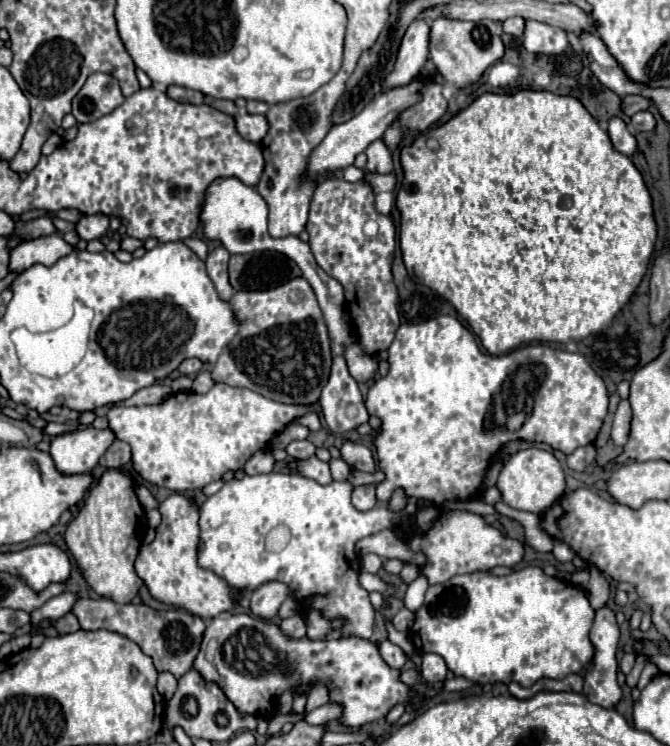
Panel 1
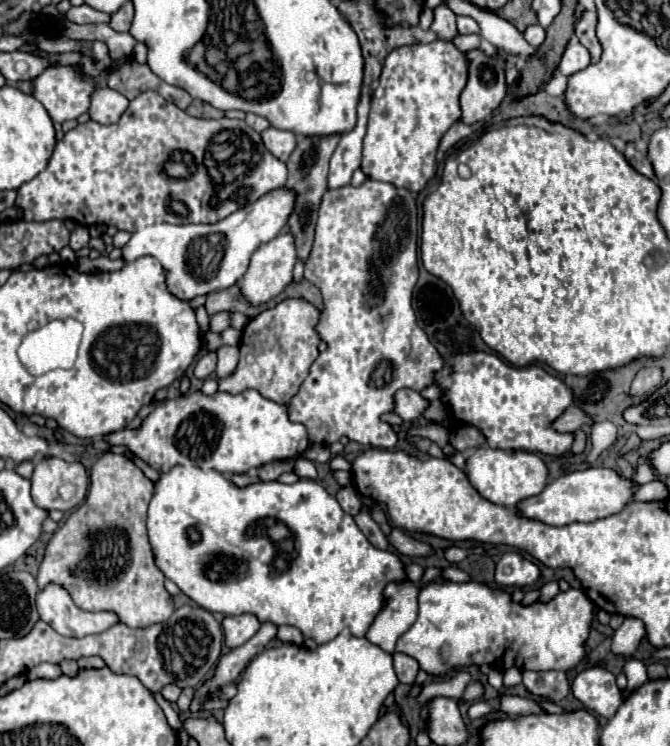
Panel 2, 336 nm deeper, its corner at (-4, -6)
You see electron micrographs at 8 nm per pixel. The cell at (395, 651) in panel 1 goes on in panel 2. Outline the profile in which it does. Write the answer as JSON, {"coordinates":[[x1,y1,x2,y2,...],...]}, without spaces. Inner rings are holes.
{"coordinates":[[394,653,394,671,400,679,400,683,406,683,406,685,412,685,414,679,416,679,416,673,418,673,418,661,412,659,410,655,404,655,404,653]]}

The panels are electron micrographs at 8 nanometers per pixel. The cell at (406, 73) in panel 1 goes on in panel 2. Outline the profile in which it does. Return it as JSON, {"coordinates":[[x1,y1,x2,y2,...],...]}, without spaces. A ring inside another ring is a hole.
{"coordinates":[[362,93,360,103,358,103,358,121,356,121,354,129,348,131,340,139,336,151,334,151,334,155,330,159,330,173,328,173,328,187,330,189,348,185,352,173,360,167,362,139,366,135,368,111,370,111,370,93]]}

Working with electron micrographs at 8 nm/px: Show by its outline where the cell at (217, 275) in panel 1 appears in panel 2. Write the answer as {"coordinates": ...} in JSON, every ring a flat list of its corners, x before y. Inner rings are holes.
{"coordinates":[[218,347,216,349,218,355,218,367,216,367,216,375,222,379,226,375,230,375,234,371,234,367,238,365,238,347]]}

